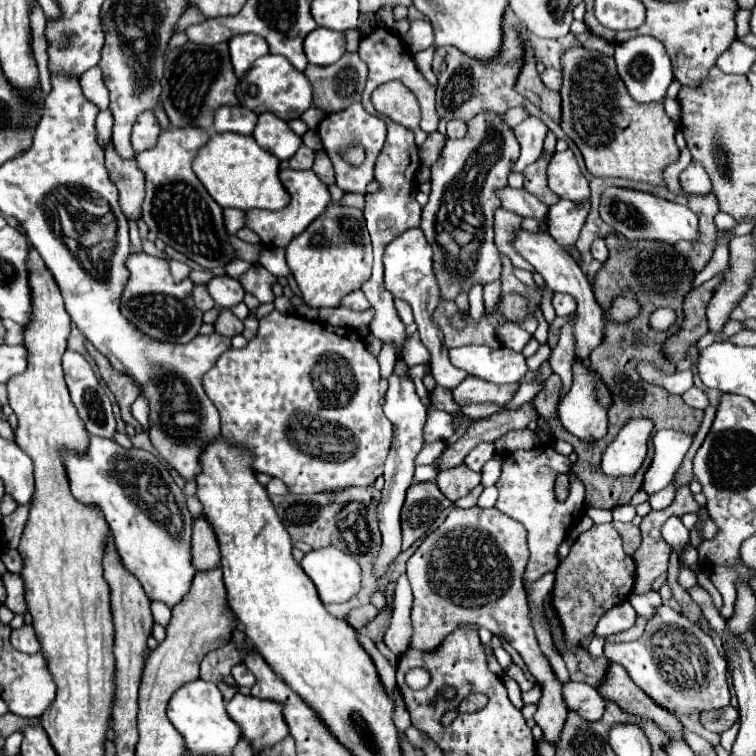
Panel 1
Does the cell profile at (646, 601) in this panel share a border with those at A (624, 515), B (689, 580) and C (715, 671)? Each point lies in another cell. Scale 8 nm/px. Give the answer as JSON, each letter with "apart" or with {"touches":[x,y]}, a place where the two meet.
{"A":"apart","B":"apart","C":{"touches":[655,613]}}

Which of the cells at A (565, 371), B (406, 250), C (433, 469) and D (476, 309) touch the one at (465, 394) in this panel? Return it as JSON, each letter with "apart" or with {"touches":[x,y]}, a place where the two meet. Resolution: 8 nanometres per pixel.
{"A":"apart","B":{"touches":[459,383]},"C":"apart","D":"apart"}

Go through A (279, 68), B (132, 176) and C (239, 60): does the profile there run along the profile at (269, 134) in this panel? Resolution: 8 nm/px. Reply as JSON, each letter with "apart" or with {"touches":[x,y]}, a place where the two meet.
{"A":{"touches":[275,115]},"B":"apart","C":"apart"}

